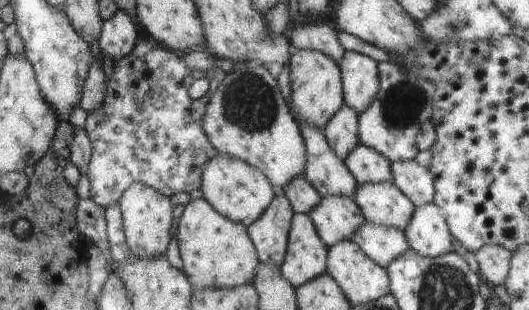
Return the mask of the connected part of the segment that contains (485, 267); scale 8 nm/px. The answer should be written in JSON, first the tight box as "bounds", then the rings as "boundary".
{"bounds":[476,245,512,288],"boundary":[[[484,245],[476,252],[479,275],[485,279],[489,288],[504,285],[510,268],[512,252],[498,245]]]}

